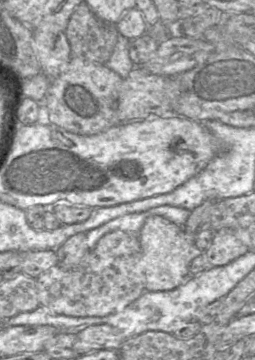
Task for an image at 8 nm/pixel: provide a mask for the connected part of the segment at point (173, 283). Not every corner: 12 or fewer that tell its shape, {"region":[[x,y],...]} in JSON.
{"region":[[155,215],[137,237],[145,290],[170,291],[198,252],[183,227]]}

